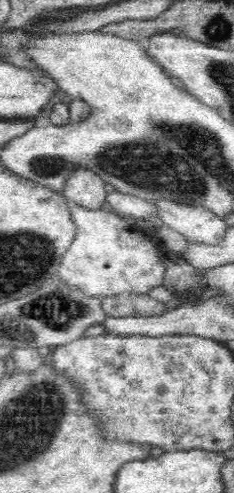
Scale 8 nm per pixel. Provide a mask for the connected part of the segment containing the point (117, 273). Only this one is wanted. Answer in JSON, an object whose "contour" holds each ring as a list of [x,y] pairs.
{"contour":[[[74,204],[69,208],[69,218],[75,228],[75,236],[67,252],[62,255],[60,277],[76,285],[88,294],[112,296],[124,292],[146,294],[150,288],[163,285],[165,268],[157,254],[157,249],[150,244],[151,230],[139,228],[128,218],[122,218],[108,209],[90,209],[83,205]]]}

